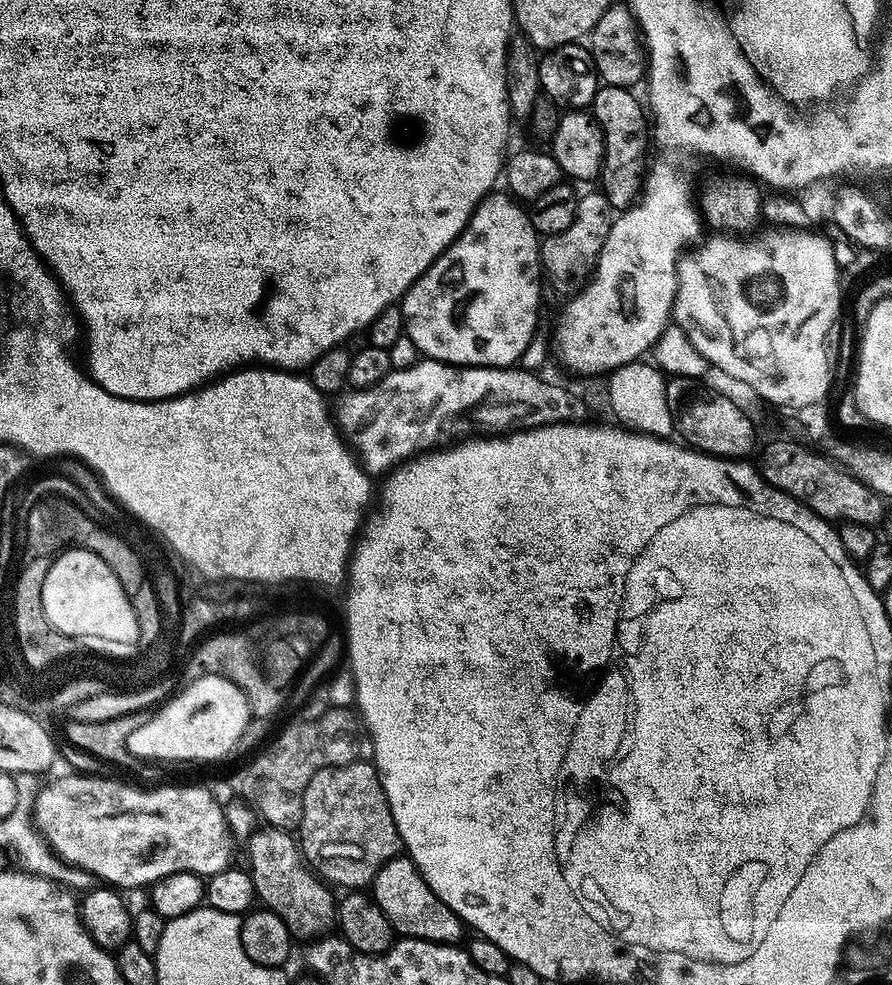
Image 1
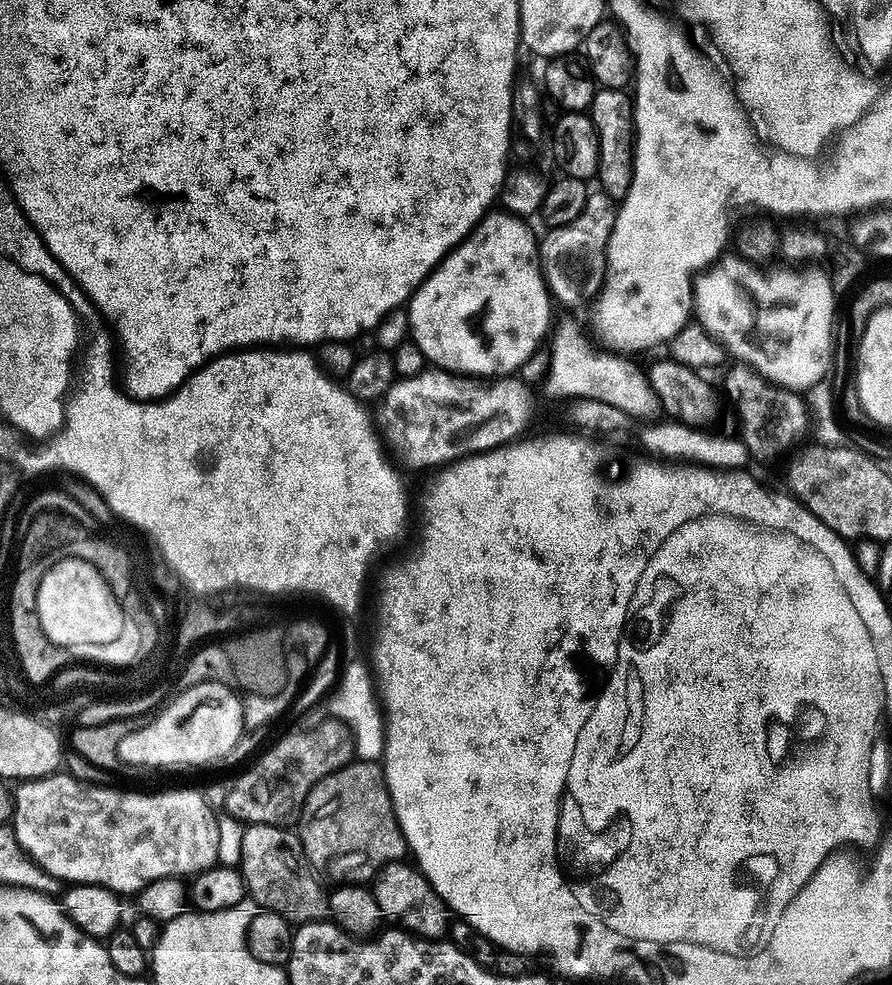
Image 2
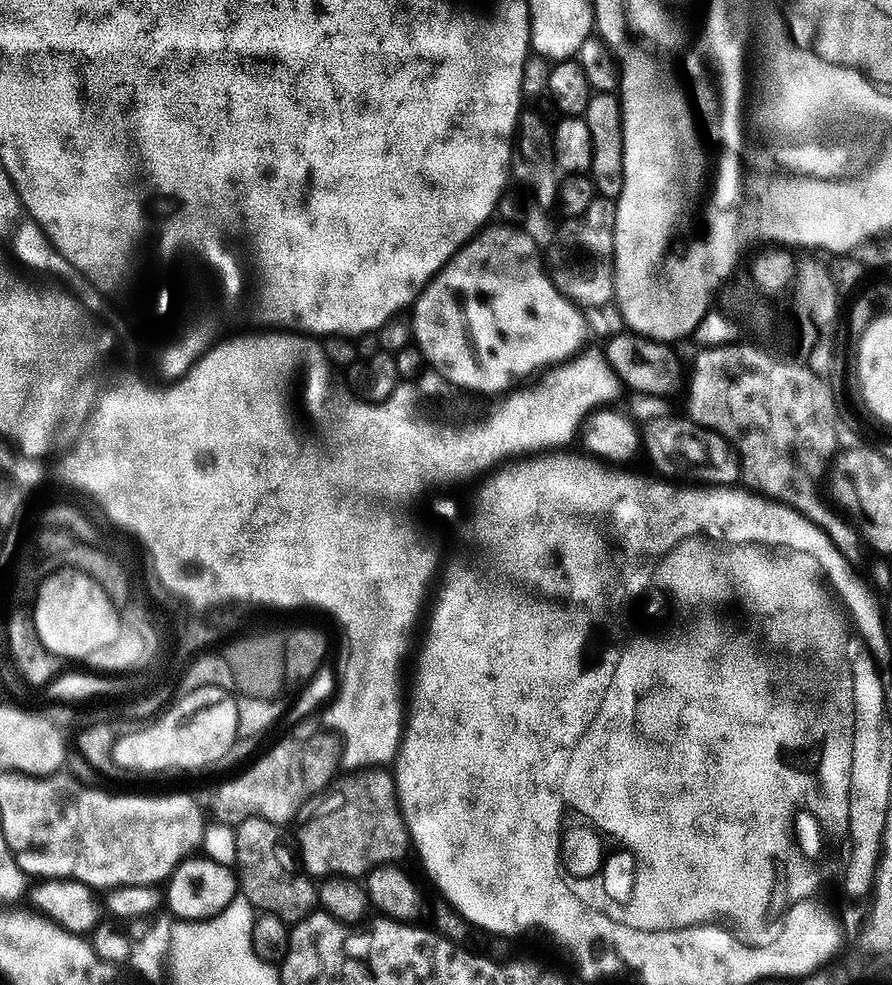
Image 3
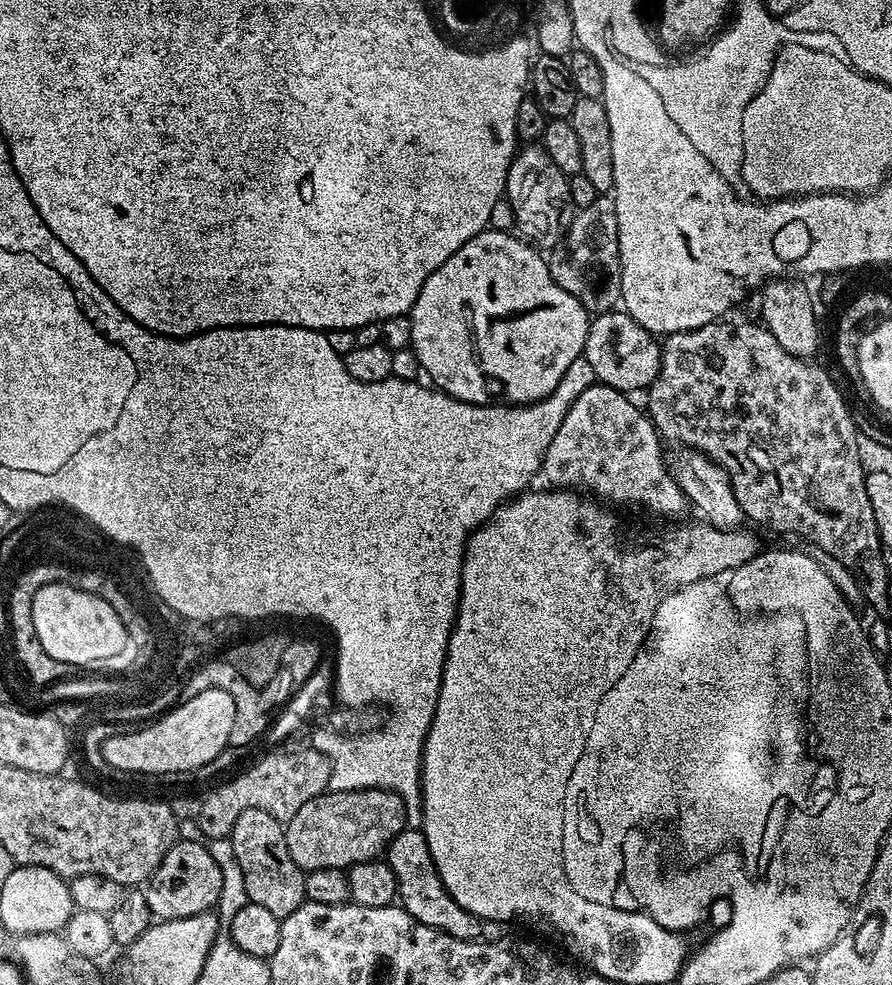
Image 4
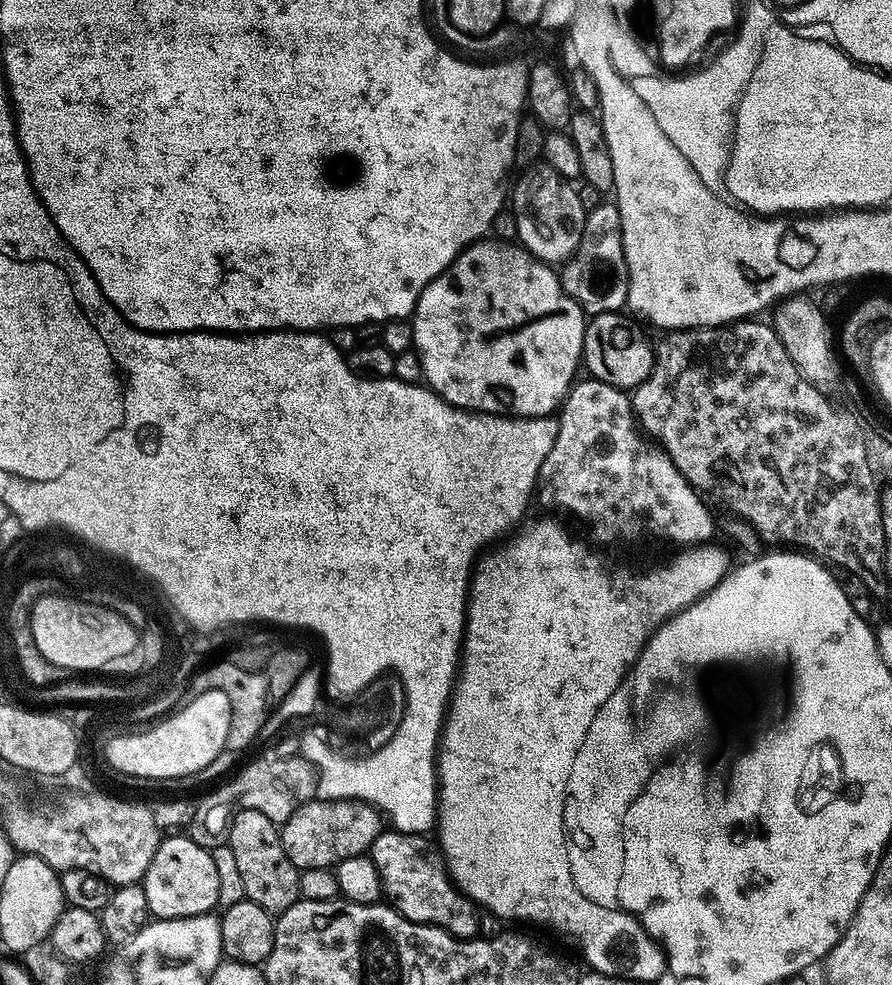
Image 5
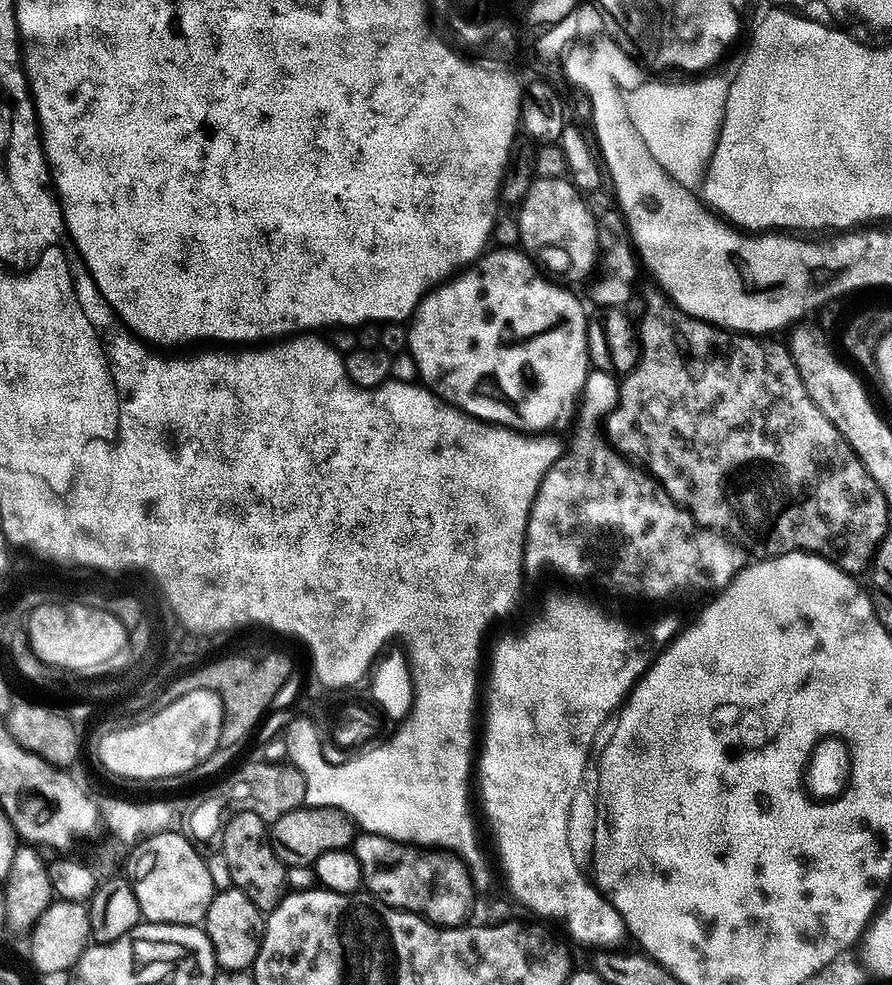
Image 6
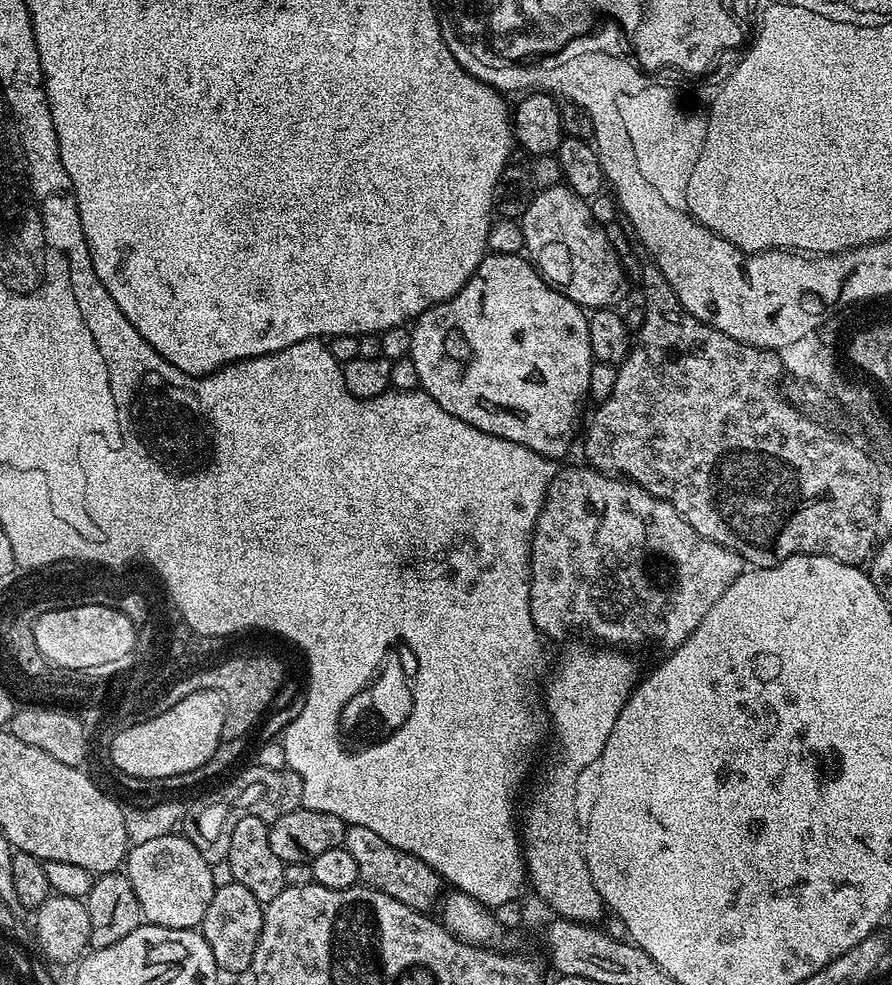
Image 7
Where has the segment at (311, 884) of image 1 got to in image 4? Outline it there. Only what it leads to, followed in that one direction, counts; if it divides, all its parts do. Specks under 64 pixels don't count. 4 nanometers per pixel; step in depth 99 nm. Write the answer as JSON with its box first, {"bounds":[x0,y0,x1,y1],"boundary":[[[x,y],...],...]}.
{"bounds":[230,810,306,920],"boundary":[[[242,810],[238,822],[234,822],[230,837],[234,846],[234,858],[242,866],[242,882],[246,882],[246,894],[251,903],[270,910],[279,920],[286,919],[298,906],[306,903],[304,894],[304,869],[298,867],[286,846],[285,825],[274,819],[266,810]]]}

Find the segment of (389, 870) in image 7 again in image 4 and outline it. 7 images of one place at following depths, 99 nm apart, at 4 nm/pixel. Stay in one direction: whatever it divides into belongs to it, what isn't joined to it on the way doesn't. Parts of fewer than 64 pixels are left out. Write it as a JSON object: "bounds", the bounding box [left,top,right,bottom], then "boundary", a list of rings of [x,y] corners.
{"bounds":[386,827,481,940],"boundary":[[[405,827],[404,831],[390,841],[386,849],[386,863],[390,870],[394,870],[394,878],[398,882],[396,894],[404,911],[418,922],[431,928],[439,928],[441,932],[459,940],[480,940],[481,920],[462,910],[462,906],[458,906],[458,902],[454,902],[454,898],[446,890],[432,861],[426,838],[419,827]]]}

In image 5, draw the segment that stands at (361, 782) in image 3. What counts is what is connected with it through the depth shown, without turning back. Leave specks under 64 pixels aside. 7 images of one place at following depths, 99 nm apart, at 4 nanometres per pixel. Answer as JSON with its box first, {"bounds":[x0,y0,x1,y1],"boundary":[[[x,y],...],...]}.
{"bounds":[280,799,382,870],"boundary":[[[314,799],[306,802],[280,828],[280,841],[286,850],[286,858],[294,862],[294,866],[301,870],[306,868],[335,869],[338,862],[346,858],[365,855],[371,849],[374,838],[382,831],[382,816],[371,804],[363,800],[322,800]]]}

